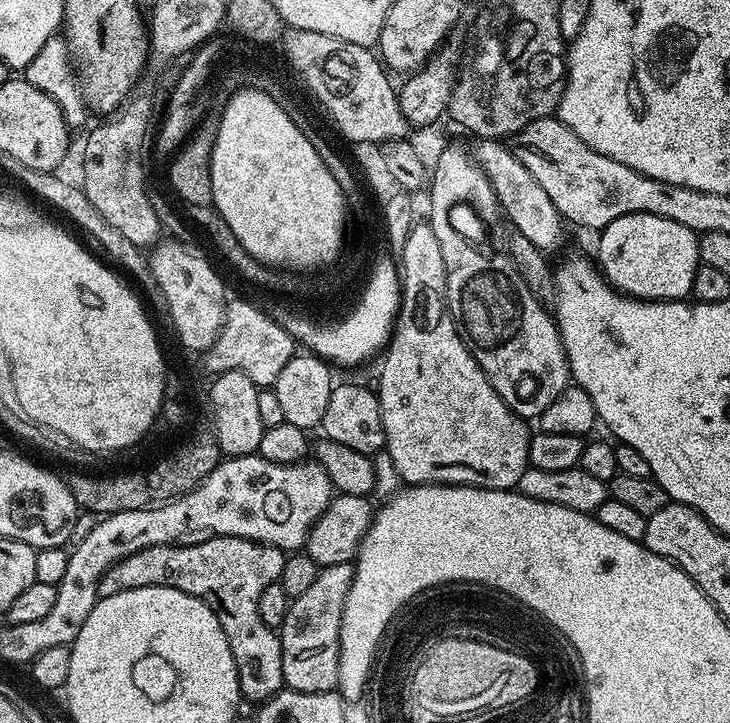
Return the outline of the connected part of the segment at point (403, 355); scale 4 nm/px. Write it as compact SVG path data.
M416 222L409 231L405 240L405 249L398 255L400 275L400 310L391 334L391 340L386 345L383 353L384 365L380 368L380 409L382 410L382 426L384 427L384 448L388 453L388 459L392 461L394 470L400 475L405 485L413 484L469 484L472 488L507 488L515 489L519 485L522 474L528 467L528 442L530 431L526 425L525 417L514 414L506 402L490 386L486 374L478 366L478 362L472 357L472 351L464 344L460 337L460 330L452 321L452 315L448 309L448 298L446 296L446 262L442 262L442 250L438 246L438 238L434 238L434 230L431 223Z

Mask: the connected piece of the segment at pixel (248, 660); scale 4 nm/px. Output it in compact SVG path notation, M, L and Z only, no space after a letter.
M215 536L194 546L163 544L130 554L110 566L98 582L98 597L142 586L166 586L206 602L230 642L230 654L234 654L234 666L238 666L241 697L259 706L285 687L280 637L277 629L266 626L258 615L258 598L262 598L262 590L268 584L279 581L285 559L281 548L233 536Z

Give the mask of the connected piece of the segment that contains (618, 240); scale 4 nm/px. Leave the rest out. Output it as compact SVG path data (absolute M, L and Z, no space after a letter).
M635 212L614 218L599 229L598 236L595 263L617 292L642 300L683 300L691 293L694 274L701 265L700 236L682 222Z

